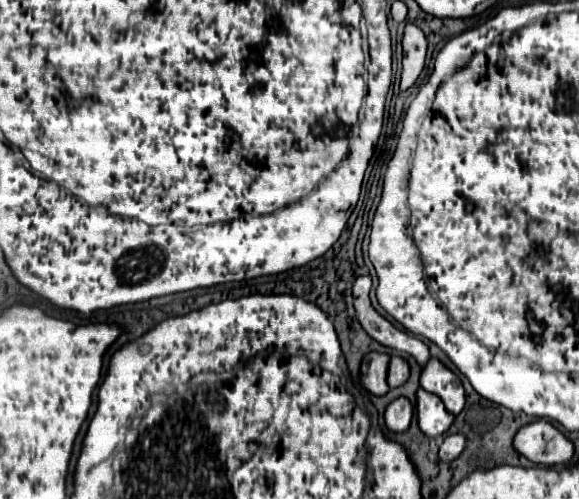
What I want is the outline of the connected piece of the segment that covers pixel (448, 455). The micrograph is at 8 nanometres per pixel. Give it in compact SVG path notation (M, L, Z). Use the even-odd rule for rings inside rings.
M462 433L448 435L444 439L444 443L440 445L440 459L442 461L452 461L464 451L464 447L466 447L466 437Z

